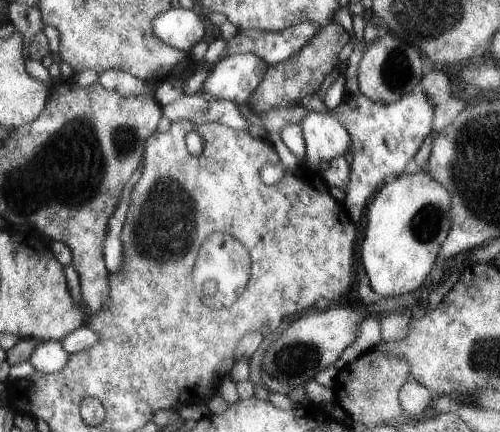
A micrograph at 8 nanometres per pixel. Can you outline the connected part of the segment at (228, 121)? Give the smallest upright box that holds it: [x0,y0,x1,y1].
[161,92,250,130]

